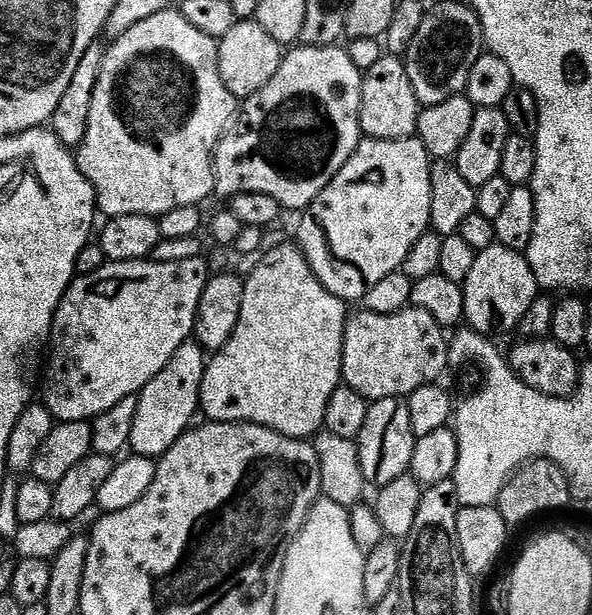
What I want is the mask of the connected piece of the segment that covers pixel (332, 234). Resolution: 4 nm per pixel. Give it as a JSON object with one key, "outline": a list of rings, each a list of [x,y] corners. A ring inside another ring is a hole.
{"outline":[[[417,135],[404,139],[366,137],[358,144],[348,163],[340,167],[332,183],[328,183],[328,187],[324,187],[319,197],[308,206],[308,213],[314,216],[315,222],[308,222],[306,229],[299,231],[297,240],[307,241],[307,245],[304,245],[306,258],[329,293],[336,295],[341,301],[353,303],[368,296],[377,285],[379,288],[388,275],[401,270],[416,239],[420,239],[420,235],[430,229],[431,164],[430,152]]]}

